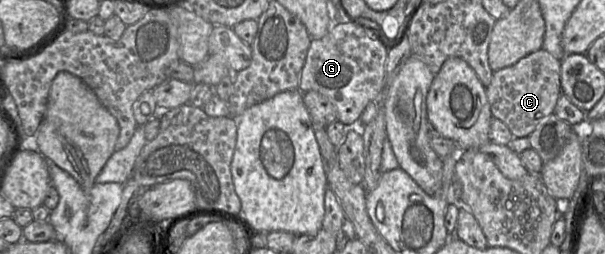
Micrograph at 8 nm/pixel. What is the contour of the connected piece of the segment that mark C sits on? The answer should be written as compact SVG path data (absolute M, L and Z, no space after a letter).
M541 48L515 64L494 71L491 83L486 87L486 95L494 118L503 121L514 137L528 137L547 116L554 113L561 90L561 60Z

